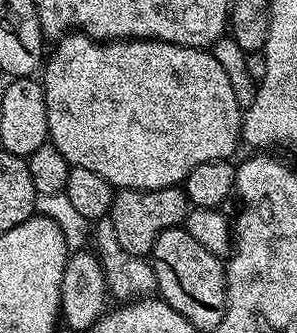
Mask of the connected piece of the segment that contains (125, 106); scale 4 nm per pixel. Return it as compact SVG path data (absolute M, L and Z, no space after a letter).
M72 32L50 47L41 70L41 81L45 92L45 108L49 128L49 142L64 156L70 167L90 168L97 176L105 176L105 180L119 190L156 190L166 186L179 186L189 176L197 164L209 164L213 160L230 159L231 153L241 146L241 131L243 128L244 111L239 110L239 98L235 95L235 86L227 75L227 70L214 58L207 48L197 46L182 46L172 42L157 42L153 38L132 38L130 40L100 40L90 38L87 34Z

